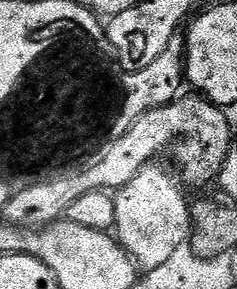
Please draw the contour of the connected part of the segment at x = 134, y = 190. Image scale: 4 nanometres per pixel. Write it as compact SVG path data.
M149 166L144 168L137 176L130 178L115 193L116 198L116 227L114 235L119 240L121 247L128 252L128 255L136 261L141 269L151 270L162 266L178 246L182 246L189 239L192 233L192 214L189 201L184 201L184 196L180 193L181 185L164 168Z

